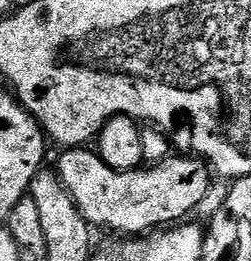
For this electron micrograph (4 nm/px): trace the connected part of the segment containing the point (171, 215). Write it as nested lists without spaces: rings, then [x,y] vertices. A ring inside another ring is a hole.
[[[69,147],[62,153],[55,169],[77,200],[82,215],[90,226],[110,229],[117,233],[113,235],[148,235],[162,227],[176,226],[188,218],[188,213],[196,214],[207,199],[207,191],[215,185],[209,178],[210,166],[196,155],[170,155],[148,167],[116,169],[103,163],[89,147]]]

